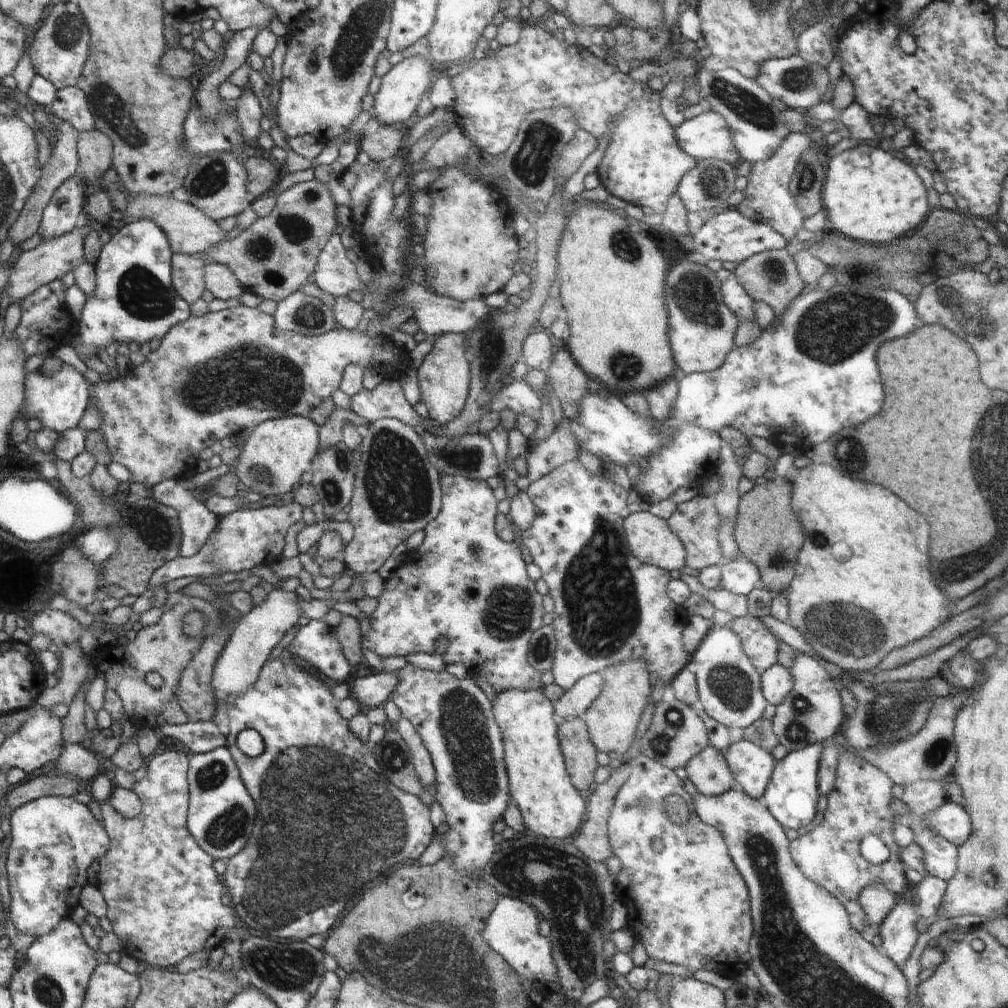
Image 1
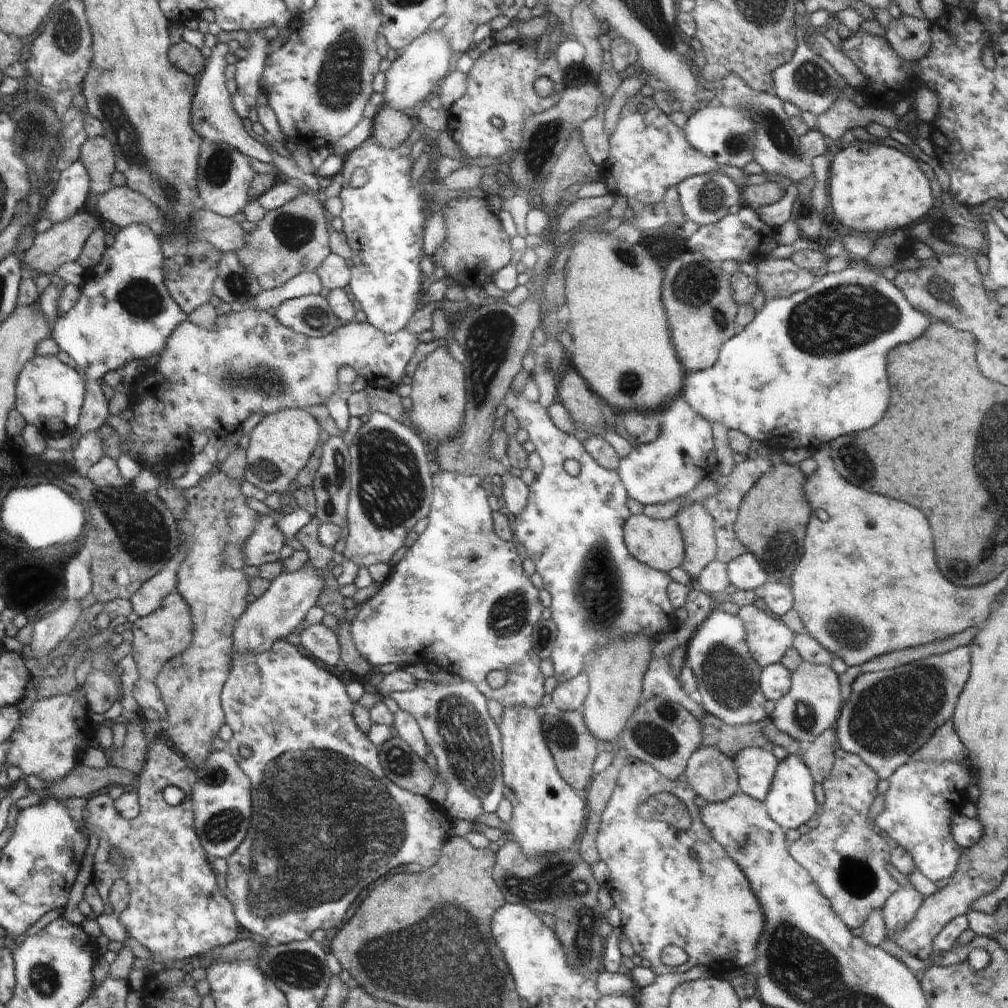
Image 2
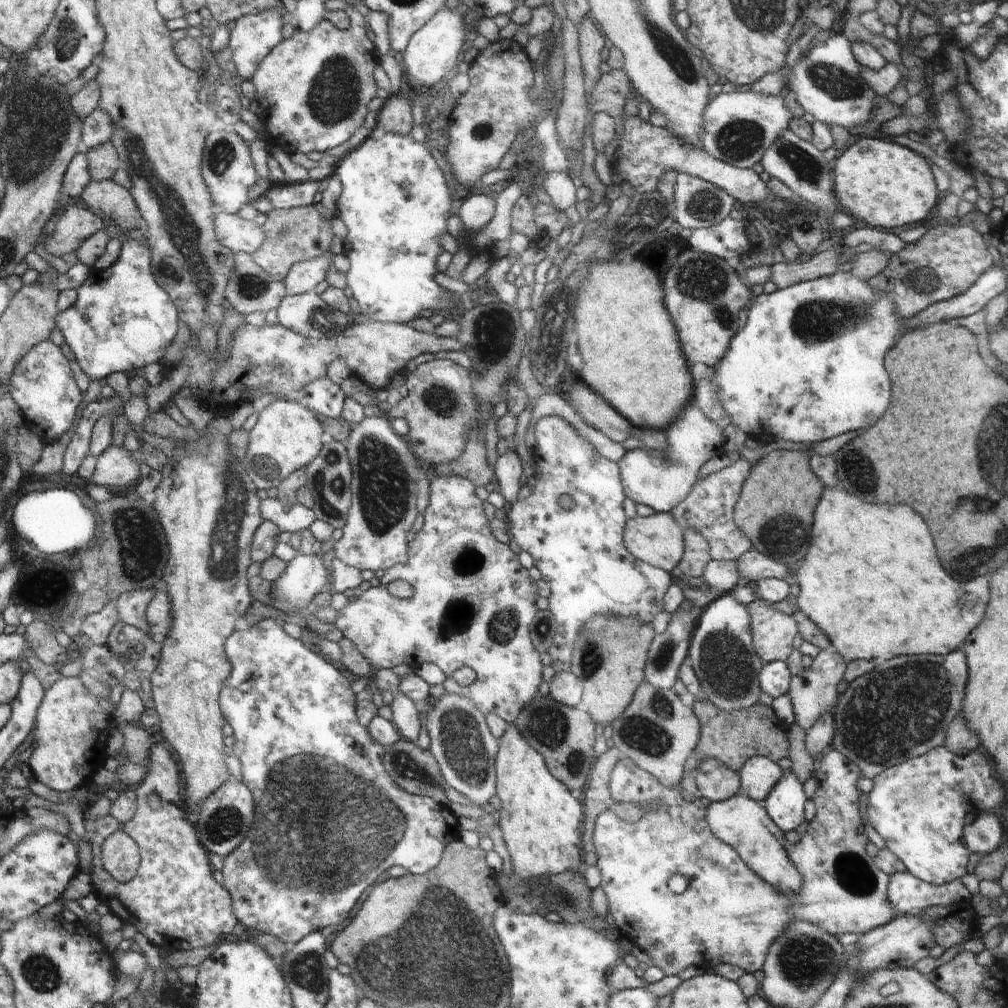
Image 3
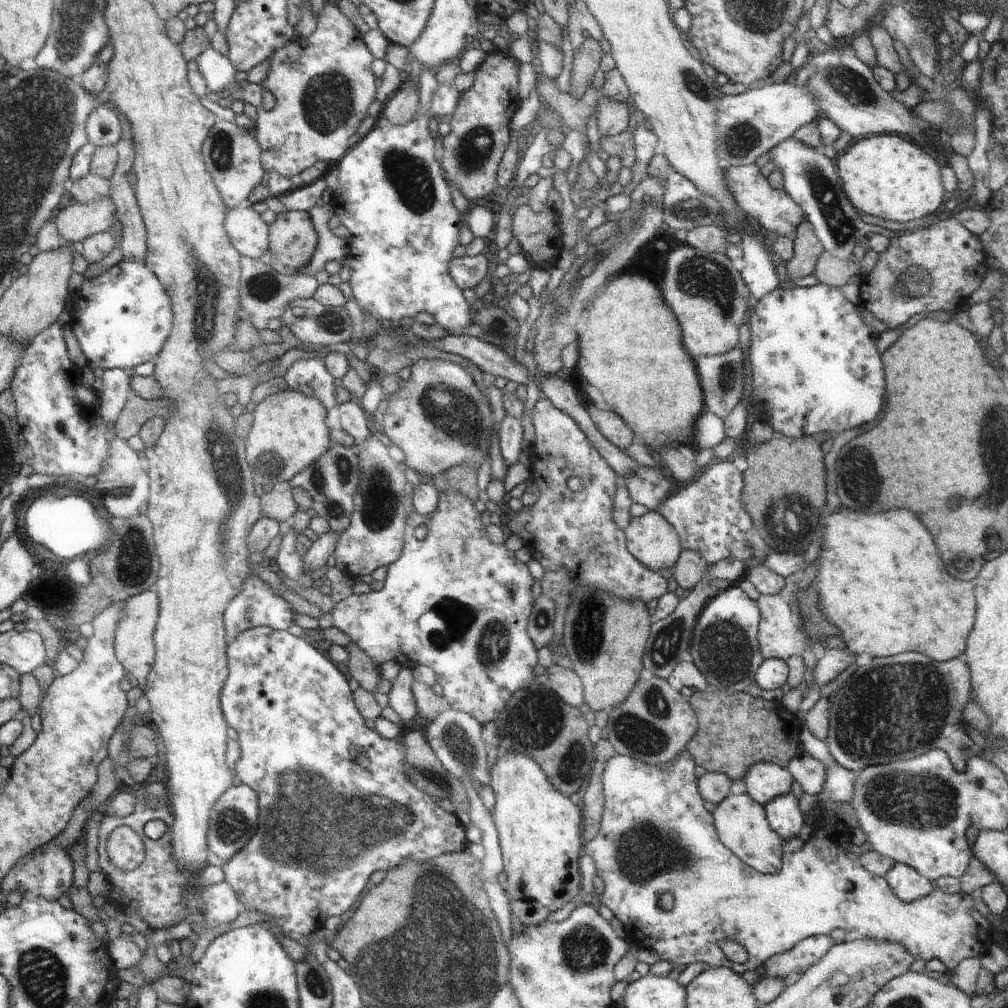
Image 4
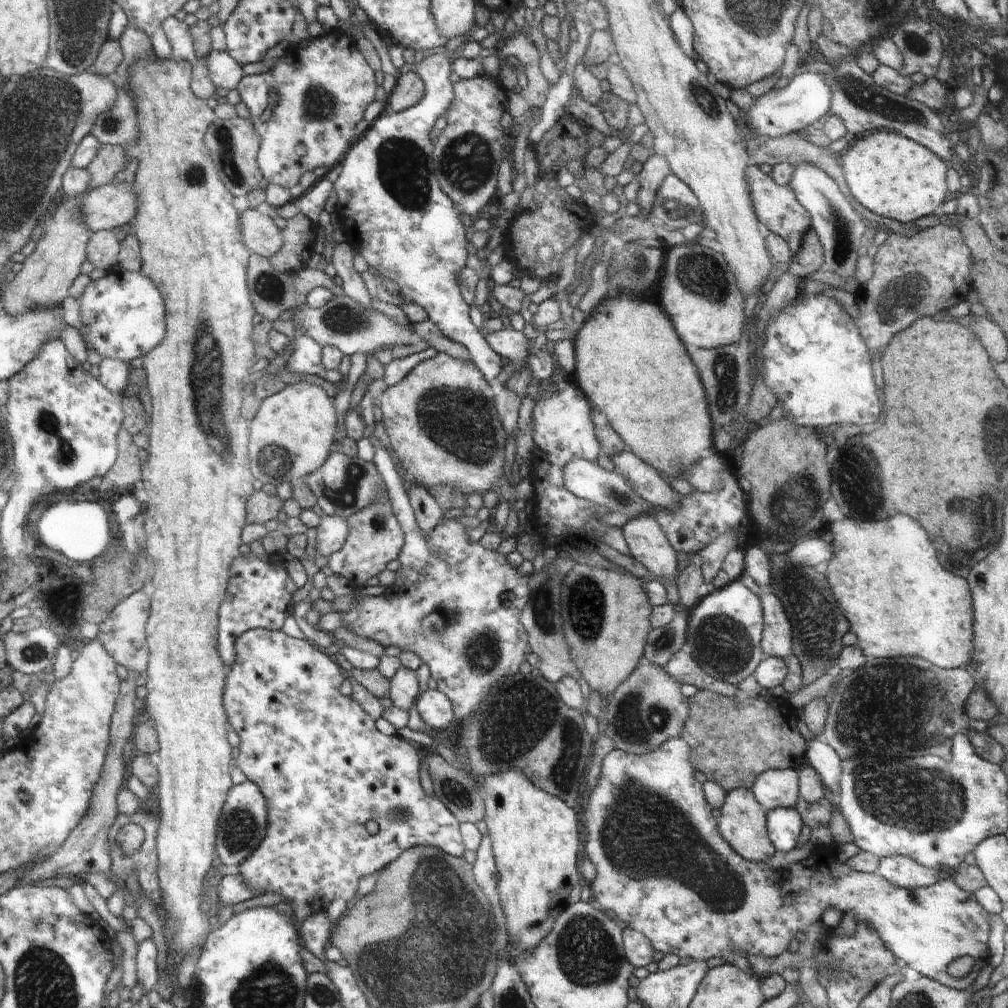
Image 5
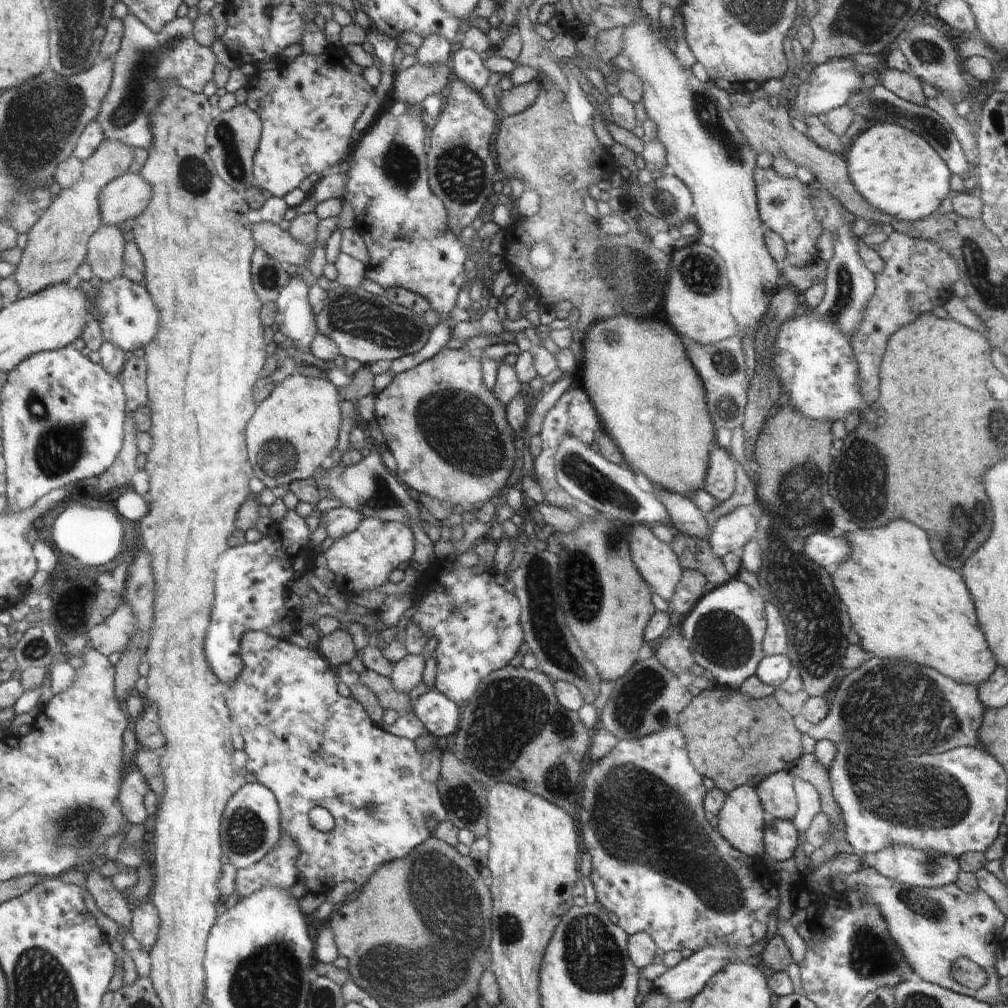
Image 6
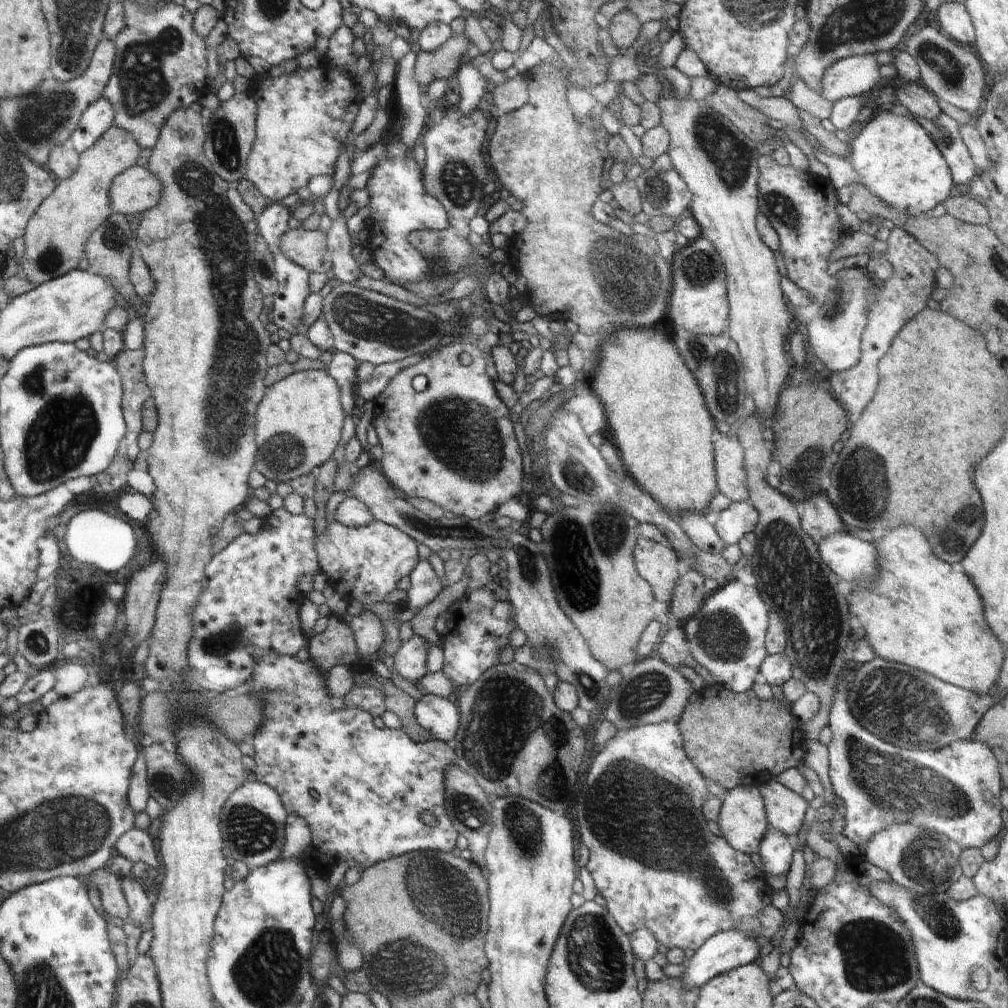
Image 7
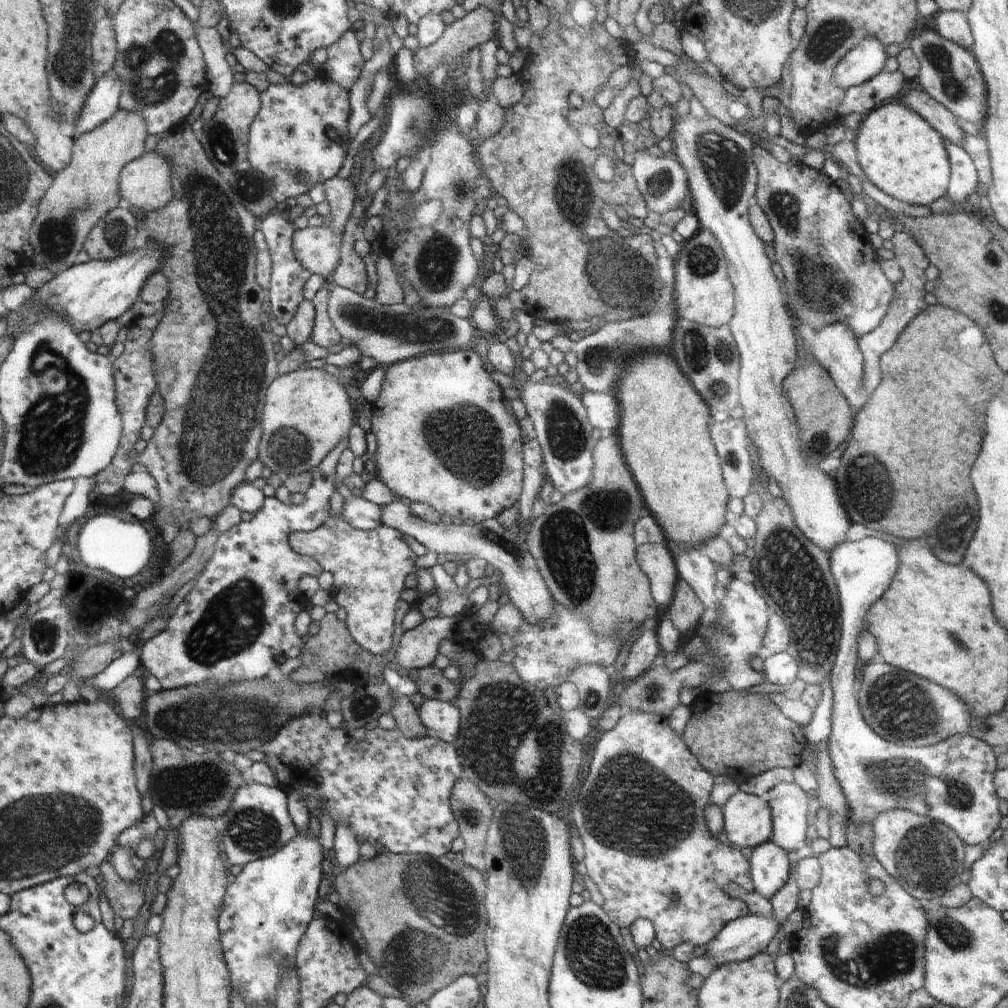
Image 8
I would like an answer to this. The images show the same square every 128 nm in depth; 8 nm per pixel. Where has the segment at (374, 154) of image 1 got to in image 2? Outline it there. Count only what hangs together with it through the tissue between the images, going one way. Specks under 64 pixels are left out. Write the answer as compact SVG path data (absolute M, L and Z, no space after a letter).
M382 104L380 110L373 118L371 137L373 142L382 148L396 148L406 140L415 125L406 113Z

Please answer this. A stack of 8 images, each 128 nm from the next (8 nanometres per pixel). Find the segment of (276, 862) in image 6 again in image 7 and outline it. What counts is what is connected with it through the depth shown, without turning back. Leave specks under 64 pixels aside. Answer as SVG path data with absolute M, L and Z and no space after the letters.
M289 814L286 824L286 840L278 860L286 860L286 858L302 860L304 850L310 845L312 846L311 830L306 820L302 820L298 814Z

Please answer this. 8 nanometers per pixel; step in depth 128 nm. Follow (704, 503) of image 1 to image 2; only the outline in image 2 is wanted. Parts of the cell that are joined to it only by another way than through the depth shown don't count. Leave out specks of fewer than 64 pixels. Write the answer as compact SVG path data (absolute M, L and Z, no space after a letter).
M692 503L675 515L678 528L685 536L686 556L681 568L694 581L710 562L716 559L715 526L703 503Z

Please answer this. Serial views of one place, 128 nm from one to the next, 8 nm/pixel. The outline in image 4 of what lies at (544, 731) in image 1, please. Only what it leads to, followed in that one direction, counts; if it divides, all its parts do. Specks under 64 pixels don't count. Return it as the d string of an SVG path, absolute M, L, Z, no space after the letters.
M508 752L499 757L490 776L490 786L496 797L492 818L498 832L503 870L506 872L505 892L510 900L511 913L523 926L540 924L552 914L552 910L562 908L562 904L566 904L570 896L580 890L580 810L562 792L558 792L554 784L550 784L550 778L542 772L538 762L526 754Z

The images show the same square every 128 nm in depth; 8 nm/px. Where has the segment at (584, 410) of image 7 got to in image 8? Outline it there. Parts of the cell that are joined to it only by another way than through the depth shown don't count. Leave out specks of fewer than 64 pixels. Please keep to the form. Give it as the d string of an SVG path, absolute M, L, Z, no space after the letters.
M582 391L581 402L586 410L589 424L593 428L599 428L600 432L606 434L619 426L620 412L618 412L616 396Z

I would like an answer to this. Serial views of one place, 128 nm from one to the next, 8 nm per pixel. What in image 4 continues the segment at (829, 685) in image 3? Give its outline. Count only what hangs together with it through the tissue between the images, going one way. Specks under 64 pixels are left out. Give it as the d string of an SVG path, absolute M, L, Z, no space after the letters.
M828 648L824 652L824 656L818 659L818 663L814 666L814 684L819 691L830 682L832 678L836 678L840 672L844 672L848 666L859 662L859 656L852 654L846 648Z

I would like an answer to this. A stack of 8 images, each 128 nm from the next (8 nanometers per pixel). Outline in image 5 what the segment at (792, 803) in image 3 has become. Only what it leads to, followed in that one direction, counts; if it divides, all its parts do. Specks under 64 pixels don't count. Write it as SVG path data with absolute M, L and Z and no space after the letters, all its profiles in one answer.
M774 808L768 813L769 838L780 852L794 852L802 840L805 820L795 808Z

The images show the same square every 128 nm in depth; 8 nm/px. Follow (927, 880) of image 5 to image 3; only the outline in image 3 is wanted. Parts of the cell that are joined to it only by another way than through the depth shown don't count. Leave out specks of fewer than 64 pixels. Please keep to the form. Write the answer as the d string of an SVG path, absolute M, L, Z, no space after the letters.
M908 871L890 875L888 893L899 915L915 914L934 905L947 907L961 899L969 900L972 896L961 878L936 886L920 880Z

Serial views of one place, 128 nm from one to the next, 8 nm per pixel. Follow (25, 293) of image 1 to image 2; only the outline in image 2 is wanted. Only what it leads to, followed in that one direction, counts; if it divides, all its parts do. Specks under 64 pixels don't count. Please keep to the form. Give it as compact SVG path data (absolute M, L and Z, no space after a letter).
M80 211L72 220L53 224L51 228L37 235L34 246L26 253L26 266L41 274L55 274L62 265L79 260L84 254L86 243L100 226L98 218L92 213Z

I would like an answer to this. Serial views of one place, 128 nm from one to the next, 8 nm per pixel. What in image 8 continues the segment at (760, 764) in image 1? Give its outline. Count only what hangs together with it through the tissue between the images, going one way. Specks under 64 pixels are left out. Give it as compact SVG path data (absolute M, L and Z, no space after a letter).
M780 782L765 795L772 808L773 842L793 852L807 841L808 803L806 794L793 783Z

